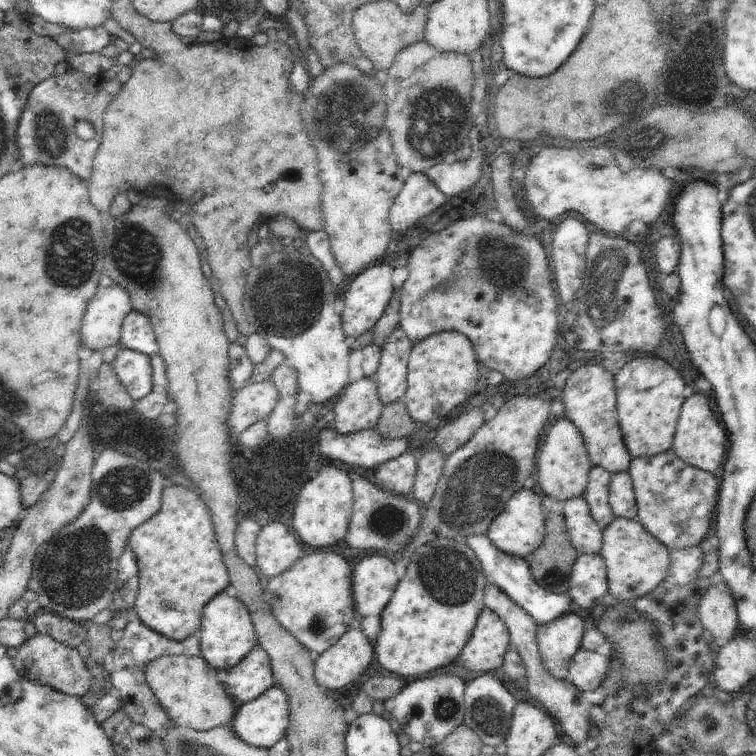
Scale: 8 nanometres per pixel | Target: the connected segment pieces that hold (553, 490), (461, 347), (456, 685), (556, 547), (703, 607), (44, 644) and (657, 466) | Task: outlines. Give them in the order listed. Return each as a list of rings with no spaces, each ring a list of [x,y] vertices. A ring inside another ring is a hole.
[[[566,417],[558,419],[546,434],[546,440],[540,448],[540,456],[538,456],[535,466],[535,479],[544,494],[547,495],[547,500],[567,501],[579,497],[586,490],[589,472],[593,467],[578,427]]]
[[[444,331],[413,345],[407,362],[407,389],[403,397],[410,418],[423,425],[432,418],[446,418],[480,390],[476,386],[482,386],[481,369],[472,341],[461,332]]]
[[[435,675],[430,678],[416,679],[407,684],[398,696],[383,703],[387,716],[400,723],[401,732],[407,734],[411,741],[422,742],[425,747],[434,748],[463,723],[466,687],[467,684],[458,677]]]
[[[548,510],[546,512],[548,516],[545,522],[545,539],[543,540],[543,545],[537,551],[529,554],[525,560],[532,571],[532,578],[541,587],[544,587],[551,593],[566,594],[571,572],[579,554],[566,533],[563,514],[556,514]]]
[[[724,580],[705,592],[697,613],[714,646],[728,642],[740,630],[736,601]]]
[[[36,633],[29,640],[24,641],[17,649],[17,654],[13,658],[14,668],[25,679],[34,681],[41,685],[50,685],[58,692],[80,697],[84,696],[90,686],[92,680],[87,665],[82,661],[82,657],[78,650],[69,647],[67,644],[54,640],[50,635],[44,633]]]
[[[673,449],[632,459],[627,470],[633,480],[636,520],[670,550],[698,547],[710,530],[719,499],[720,478],[686,464]]]

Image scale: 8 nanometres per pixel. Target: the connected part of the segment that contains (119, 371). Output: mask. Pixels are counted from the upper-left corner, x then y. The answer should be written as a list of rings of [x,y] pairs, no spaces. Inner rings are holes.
[[[121,346],[111,365],[118,380],[135,401],[152,392],[154,383],[151,356]]]

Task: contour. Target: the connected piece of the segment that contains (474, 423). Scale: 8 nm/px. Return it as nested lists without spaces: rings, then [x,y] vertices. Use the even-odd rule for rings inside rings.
[[[485,407],[475,408],[457,416],[451,423],[441,426],[434,438],[434,444],[447,458],[484,424]]]

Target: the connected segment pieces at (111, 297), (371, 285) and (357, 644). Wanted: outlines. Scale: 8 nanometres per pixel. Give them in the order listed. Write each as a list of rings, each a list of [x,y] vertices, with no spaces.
[[[120,285],[100,288],[82,319],[81,344],[92,352],[118,344],[122,323],[132,309],[130,295]]]
[[[379,264],[366,268],[352,278],[344,294],[345,309],[341,314],[341,327],[346,336],[358,338],[364,332],[372,330],[374,324],[378,322],[394,292],[392,273],[390,266]]]
[[[349,628],[315,661],[314,678],[324,690],[344,688],[364,674],[374,652],[375,645],[362,630]]]

